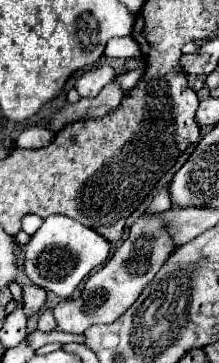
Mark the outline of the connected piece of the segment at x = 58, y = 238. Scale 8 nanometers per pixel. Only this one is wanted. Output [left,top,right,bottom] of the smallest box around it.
[23,215,111,299]

